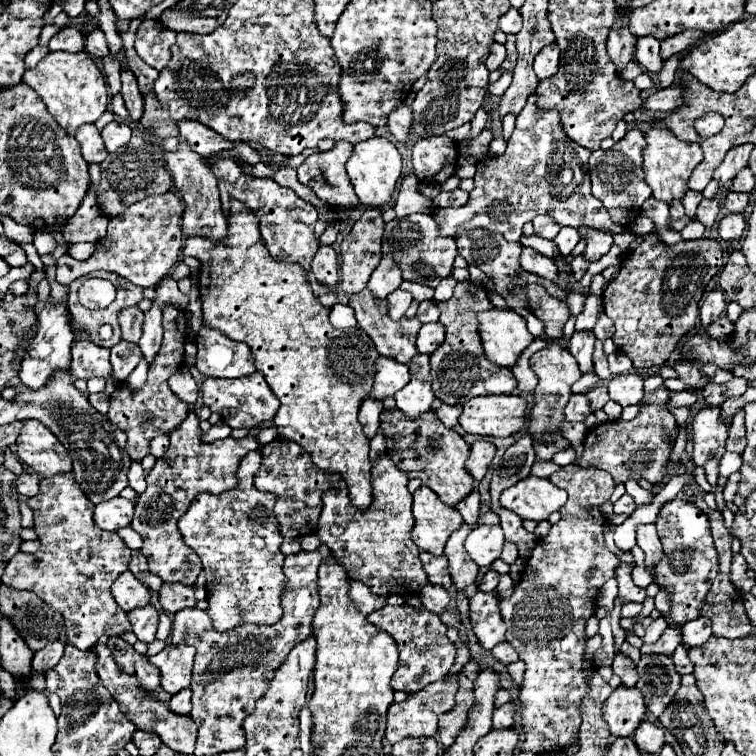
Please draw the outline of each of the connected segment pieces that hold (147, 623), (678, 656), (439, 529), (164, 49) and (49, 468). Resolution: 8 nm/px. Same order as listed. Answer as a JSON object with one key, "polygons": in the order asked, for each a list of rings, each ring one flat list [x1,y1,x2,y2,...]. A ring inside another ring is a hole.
{"polygons":[[[146,605,142,609,132,609,128,613,128,619,132,623,134,635,144,641,152,643,156,639,156,629,158,629,158,611,152,605]],[[678,645,674,655,672,655,672,661,674,661,674,667,680,675,686,675,686,673,692,673,692,661,688,657,688,649,684,645]],[[420,487,414,491,414,527,412,541,432,555,442,555,444,545,452,531,462,525,456,507,448,507,430,487]],[[144,19,136,33,136,53,144,63,162,71,170,59,170,47,176,43,176,33,166,29,160,21]],[[24,421,16,441,16,453,18,459,32,467,40,477,54,477,72,469,68,451,40,421]]]}

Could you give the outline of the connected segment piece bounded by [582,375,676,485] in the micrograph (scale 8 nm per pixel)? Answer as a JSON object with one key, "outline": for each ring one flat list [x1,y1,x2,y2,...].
{"outline":[[652,375,644,381,644,399,638,415,632,421,608,421,588,431,584,439,584,457,582,467,604,469,612,475,616,483,624,483,628,479,648,479,654,485,666,477,666,461,672,451,676,419,666,407,668,389,664,387,664,379]]}

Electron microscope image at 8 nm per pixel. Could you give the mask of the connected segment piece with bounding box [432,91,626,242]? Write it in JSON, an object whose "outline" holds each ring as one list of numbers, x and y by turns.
{"outline":[[536,91,528,97,522,113,516,117,516,129,512,137,508,139,506,153,500,157,486,157,478,161,478,171,476,171,476,187,470,193,470,199,464,207,460,209,434,209,432,217,440,225,440,235,446,237,456,237,460,233,472,231,472,229,488,229,502,233,504,239,510,242,518,242,522,235,522,227,525,223,532,221,536,215,550,215,561,226,571,226,579,228,581,226,605,231,612,236,623,233,626,227,618,225,610,219,608,211,604,211,602,203,590,193,590,175,588,175,588,157,590,151,572,139,564,135,562,129,562,119,558,111,544,111,536,107]]}

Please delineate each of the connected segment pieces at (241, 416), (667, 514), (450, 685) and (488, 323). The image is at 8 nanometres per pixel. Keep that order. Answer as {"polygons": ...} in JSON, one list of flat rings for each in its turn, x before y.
{"polygons":[[[260,371,248,375,248,377,238,377,238,379,212,379,208,377,202,383,202,403,210,407,210,411,218,413,224,423,228,423,232,429,252,429,262,421,274,419,278,411,278,399,270,391,264,375]],[[674,499,666,503,656,519,656,529,664,547,664,559,654,565,654,583,664,587,670,595,670,613,668,617,676,627,700,617,700,607,718,575,718,559,714,539,710,535,708,519,698,507,690,501]],[[454,675,450,681,436,681,424,687,418,693,408,695,404,703,392,703,388,709,388,727,386,727,386,739,390,743,398,743,404,737,434,737,438,735,438,717,454,707,454,695,458,689,458,675]],[[492,307,488,311,482,311,478,315,478,331,482,337,484,355,492,363,508,369,534,341,534,337,526,329,524,317,520,317,512,309]]]}

